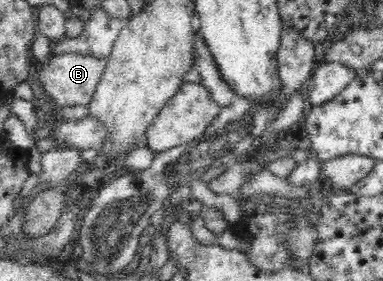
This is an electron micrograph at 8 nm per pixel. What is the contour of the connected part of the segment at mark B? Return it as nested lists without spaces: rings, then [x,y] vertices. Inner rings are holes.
[[[66,53],[50,56],[46,62],[41,62],[41,68],[38,71],[39,79],[44,83],[44,89],[51,95],[59,108],[87,106],[93,99],[107,62],[107,57],[93,57],[91,54]]]

